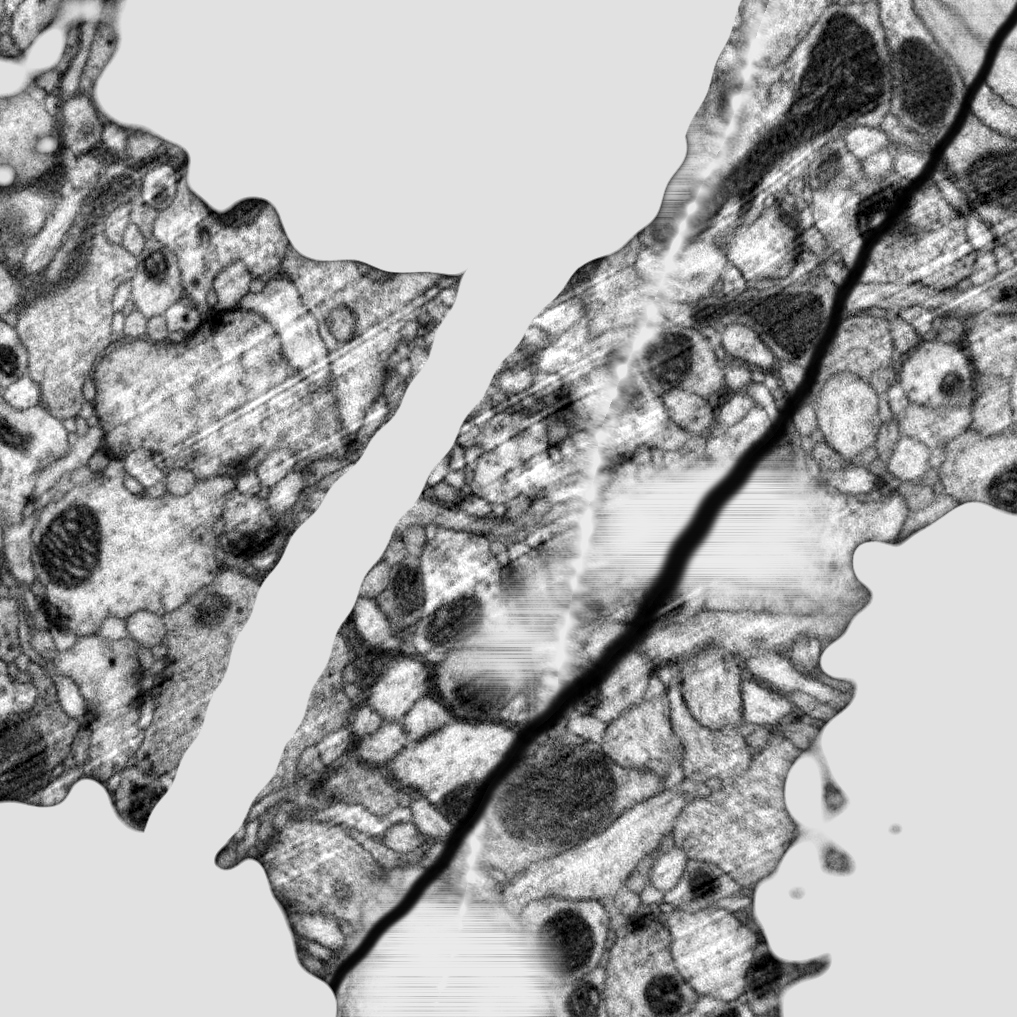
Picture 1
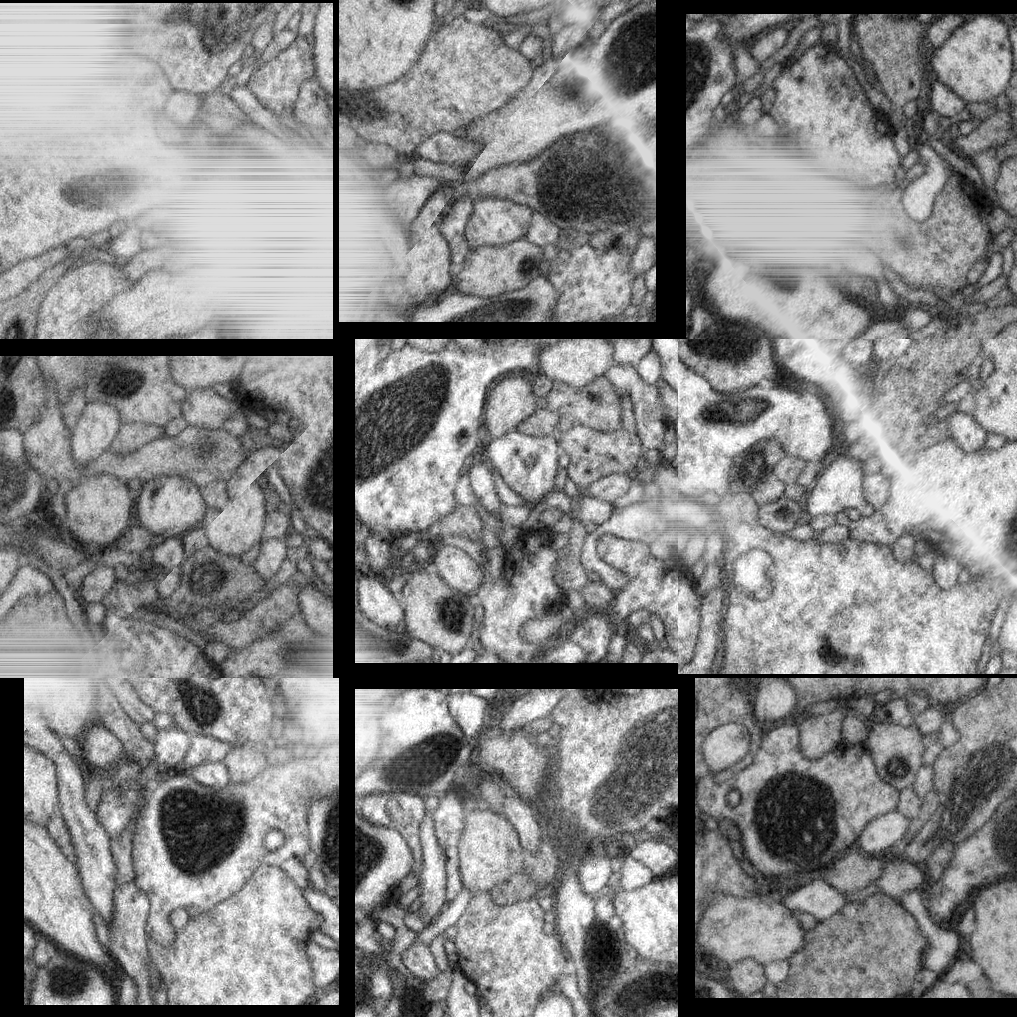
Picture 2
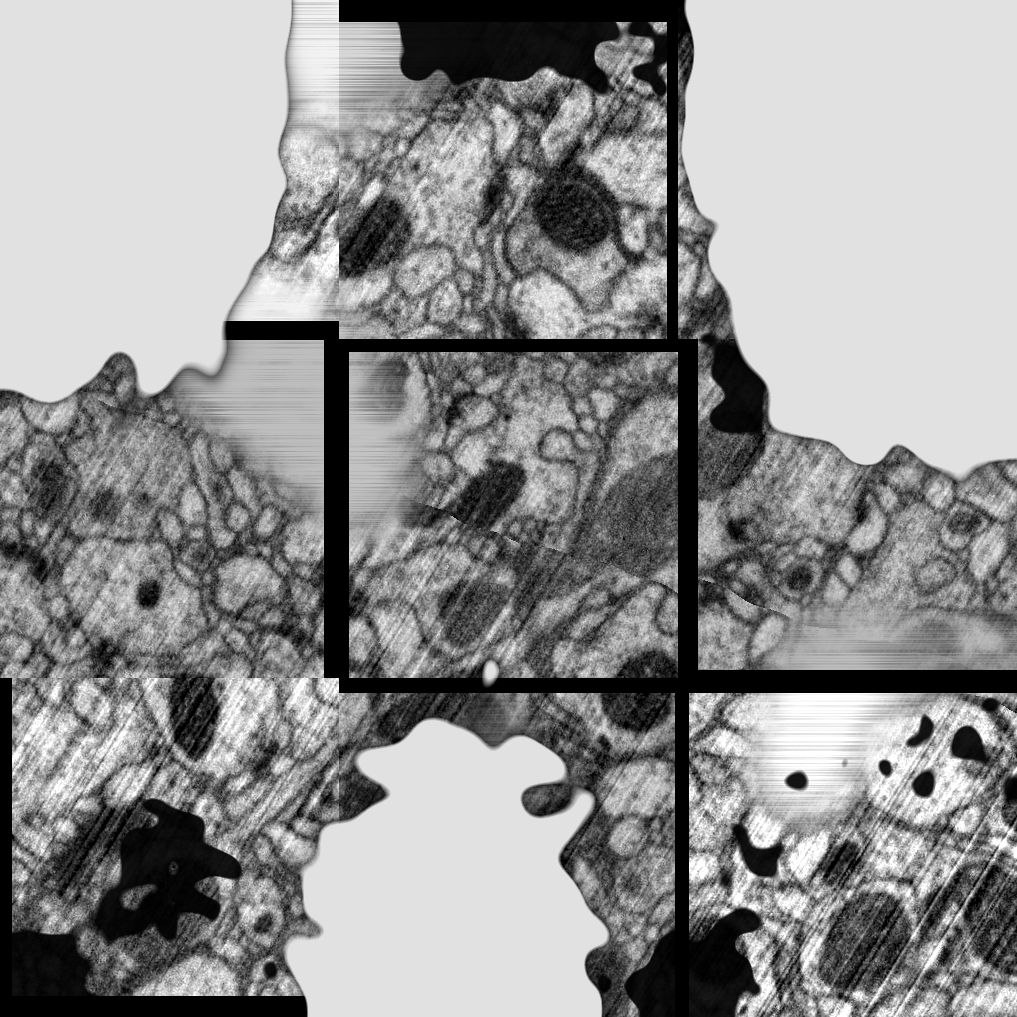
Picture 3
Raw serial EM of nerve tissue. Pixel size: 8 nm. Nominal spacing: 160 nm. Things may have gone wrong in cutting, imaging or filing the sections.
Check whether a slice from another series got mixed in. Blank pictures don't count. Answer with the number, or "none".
none

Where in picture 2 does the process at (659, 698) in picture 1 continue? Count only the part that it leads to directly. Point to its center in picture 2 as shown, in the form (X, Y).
(496, 221)

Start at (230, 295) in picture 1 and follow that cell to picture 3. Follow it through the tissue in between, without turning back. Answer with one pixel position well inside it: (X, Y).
(673, 614)

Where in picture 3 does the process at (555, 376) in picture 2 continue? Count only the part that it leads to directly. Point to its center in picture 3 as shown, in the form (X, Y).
(421, 271)

